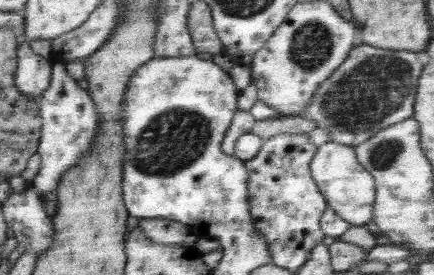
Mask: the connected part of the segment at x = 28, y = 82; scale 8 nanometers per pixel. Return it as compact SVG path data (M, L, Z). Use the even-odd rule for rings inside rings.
M24 43L19 49L20 68L18 70L18 88L24 94L40 100L52 81L52 64L42 55L32 50L30 43Z

